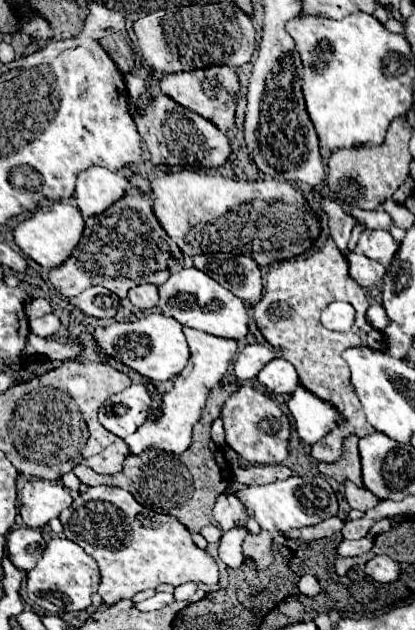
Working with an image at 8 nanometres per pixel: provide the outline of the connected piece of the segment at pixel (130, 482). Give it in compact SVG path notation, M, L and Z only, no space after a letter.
M225 383L209 391L207 405L203 409L201 419L193 427L193 441L187 451L181 455L169 455L155 447L149 447L141 455L129 455L125 459L123 471L115 475L99 475L89 467L77 465L73 473L85 485L113 485L123 487L135 495L135 499L149 507L155 513L175 515L191 533L199 533L205 525L215 525L213 521L213 505L221 493L227 493L231 487L231 465L225 459L221 447L211 441L211 423L221 415L223 403L239 389L235 383Z

